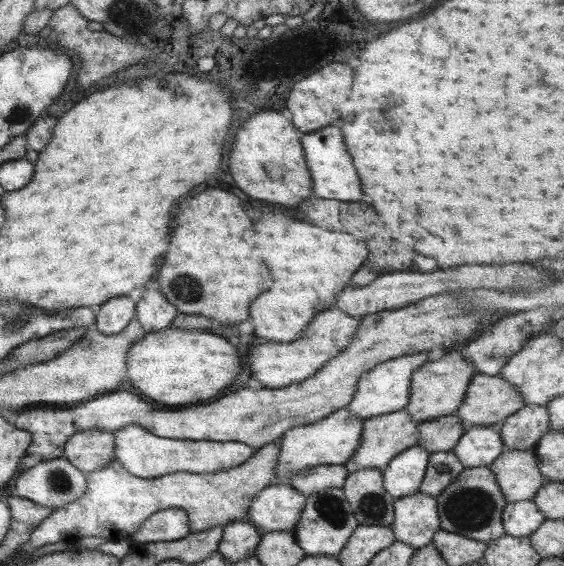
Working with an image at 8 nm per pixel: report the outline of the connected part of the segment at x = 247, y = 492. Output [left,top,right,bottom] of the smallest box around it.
[27,443,279,548]

